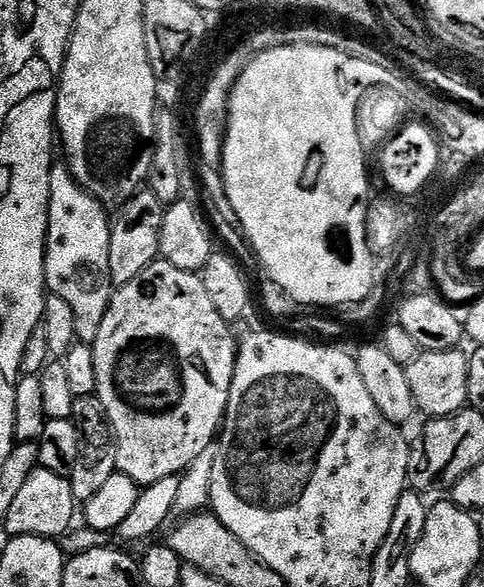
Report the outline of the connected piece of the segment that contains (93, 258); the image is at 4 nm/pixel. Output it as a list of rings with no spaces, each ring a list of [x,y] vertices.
[[[54,165],[49,185],[49,227],[45,237],[45,284],[49,294],[59,296],[71,304],[71,312],[75,312],[75,332],[82,343],[92,344],[95,336],[99,336],[99,324],[103,324],[103,316],[113,299],[115,283],[111,276],[111,214],[95,196],[91,196],[73,178],[68,165]]]

